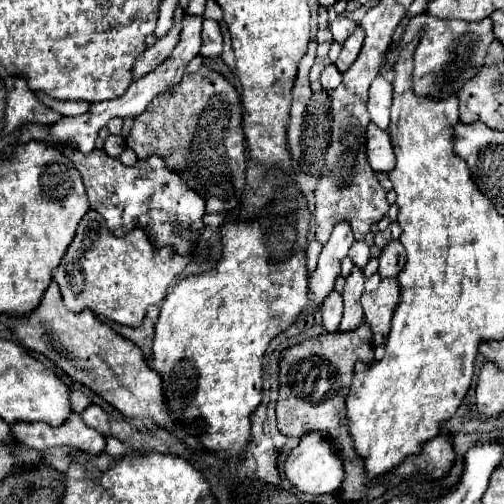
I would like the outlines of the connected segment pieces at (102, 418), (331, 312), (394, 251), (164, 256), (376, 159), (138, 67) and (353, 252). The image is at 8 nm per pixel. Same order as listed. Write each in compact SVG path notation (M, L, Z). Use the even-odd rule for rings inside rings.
M90 405L90 407L86 407L86 409L80 413L80 417L84 419L84 423L86 423L88 427L92 427L92 429L104 433L104 435L108 435L108 431L110 431L108 415L106 415L106 411L100 409L98 405Z
M334 289L324 299L324 305L322 305L322 325L324 325L326 331L338 331L340 319L342 319L342 295Z
M396 239L388 241L384 247L382 247L382 253L378 257L380 261L380 267L378 267L378 275L380 277L396 277L404 263L406 263L406 253L404 253L404 245Z
M88 211L76 231L76 237L72 239L72 245L64 253L64 261L52 271L54 281L60 285L64 303L70 311L82 311L90 309L94 315L102 319L110 319L114 323L122 323L128 327L138 327L142 319L148 313L150 305L158 305L164 297L170 285L176 281L176 277L186 269L186 265L192 261L192 251L190 253L176 253L170 247L156 247L154 241L148 237L146 229L132 229L124 237L114 237L100 213Z
M372 123L366 129L366 157L374 171L388 171L396 163L388 133Z
M172 27L162 39L156 39L156 45L152 49L144 51L142 57L138 57L132 67L132 79L140 79L150 71L154 71L178 43L178 33L180 33L180 27Z
M354 241L348 252L348 256L355 266L363 269L370 260L370 257L372 257L372 254L370 248L364 241Z

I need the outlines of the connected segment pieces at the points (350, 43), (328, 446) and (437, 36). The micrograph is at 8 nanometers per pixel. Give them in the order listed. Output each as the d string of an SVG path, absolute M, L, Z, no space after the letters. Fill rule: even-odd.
M358 27L358 29L344 41L344 47L342 47L342 51L340 51L340 57L338 57L338 61L336 61L336 67L338 67L340 73L348 71L350 65L356 61L358 53L360 53L360 49L362 49L362 43L364 43L364 29Z
M306 433L300 439L300 443L290 451L284 469L286 469L288 481L306 495L334 493L340 489L342 479L344 479L344 467L332 441L328 441L326 437L320 437L320 433Z
M428 13L416 15L412 21L418 21L418 29L424 31L414 51L414 93L428 97L456 95L464 81L474 77L480 65L484 65L486 49L494 41L492 21L488 17L478 23L442 21Z

